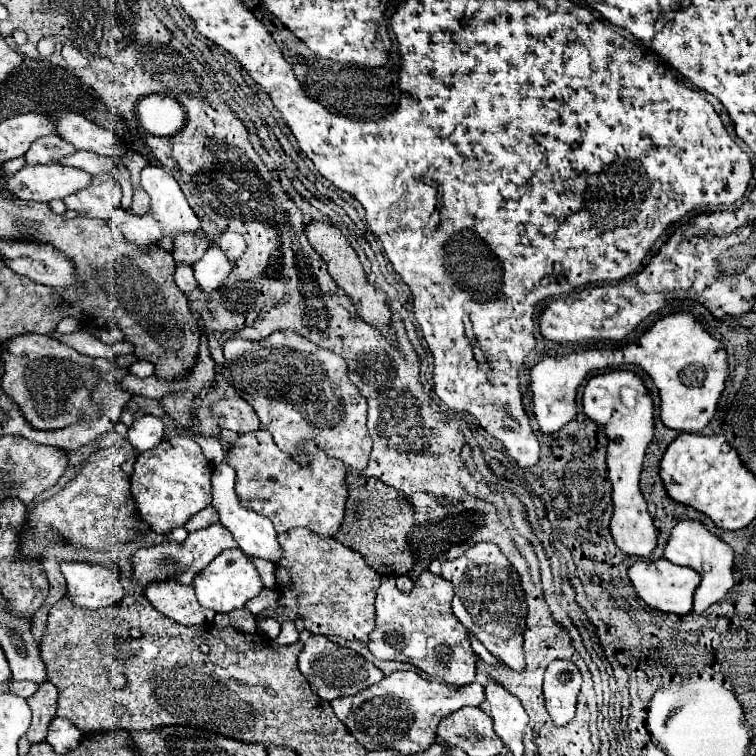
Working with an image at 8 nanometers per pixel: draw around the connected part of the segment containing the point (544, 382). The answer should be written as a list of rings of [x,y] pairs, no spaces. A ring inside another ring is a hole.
[[[587,349],[581,353],[573,353],[569,357],[561,357],[561,359],[543,359],[541,363],[537,363],[529,377],[531,377],[531,397],[533,397],[533,409],[535,409],[535,419],[539,423],[541,433],[545,435],[553,435],[557,433],[561,427],[565,427],[575,415],[577,415],[577,405],[575,405],[575,395],[579,385],[583,383],[583,379],[597,369],[607,369],[615,365],[615,351],[607,351],[607,349]]]

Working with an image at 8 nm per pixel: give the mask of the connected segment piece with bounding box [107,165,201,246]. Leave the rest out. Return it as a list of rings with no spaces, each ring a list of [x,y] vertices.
[[[149,165],[141,171],[139,175],[141,179],[141,187],[149,193],[151,197],[151,207],[147,215],[129,215],[127,211],[113,211],[111,217],[107,219],[107,223],[115,229],[119,229],[123,233],[123,239],[127,243],[134,243],[139,246],[149,244],[158,245],[163,237],[175,237],[177,233],[201,233],[201,225],[197,215],[193,213],[193,209],[189,207],[179,183],[173,179],[173,175],[169,175],[167,171],[163,171],[161,167]]]

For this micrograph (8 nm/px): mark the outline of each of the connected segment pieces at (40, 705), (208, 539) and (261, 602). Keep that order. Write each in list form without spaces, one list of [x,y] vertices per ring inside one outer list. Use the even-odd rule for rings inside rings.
[[[49,681],[39,685],[35,695],[31,695],[27,699],[27,705],[33,711],[33,721],[31,721],[31,727],[29,727],[25,737],[31,743],[43,741],[47,737],[47,727],[49,727],[51,719],[55,717],[55,711],[57,711],[57,689],[55,689],[55,685]]]
[[[215,523],[215,525],[209,525],[205,529],[199,529],[199,531],[191,531],[187,535],[185,541],[177,543],[173,539],[161,543],[161,545],[151,545],[151,547],[141,547],[137,549],[129,559],[131,559],[131,579],[135,583],[135,587],[147,587],[151,583],[157,583],[157,581],[177,581],[181,585],[191,585],[195,575],[211,561],[217,557],[219,551],[223,549],[231,549],[231,547],[237,547],[235,545],[235,539],[231,537],[231,533],[227,529],[223,529],[223,525]]]
[[[263,589],[263,593],[259,593],[259,597],[255,597],[255,601],[247,603],[247,609],[251,613],[261,613],[267,609],[277,609],[279,603],[279,593],[275,589]]]

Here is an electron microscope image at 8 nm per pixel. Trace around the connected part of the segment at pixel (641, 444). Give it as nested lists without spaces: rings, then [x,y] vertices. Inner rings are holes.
[[[609,371],[595,375],[587,381],[583,391],[583,413],[591,421],[599,421],[599,427],[607,435],[607,477],[611,481],[613,517],[611,537],[615,545],[637,557],[649,557],[657,547],[657,535],[653,519],[647,511],[647,503],[639,491],[639,473],[645,459],[647,445],[653,439],[653,401],[643,385],[641,377],[631,371]]]

